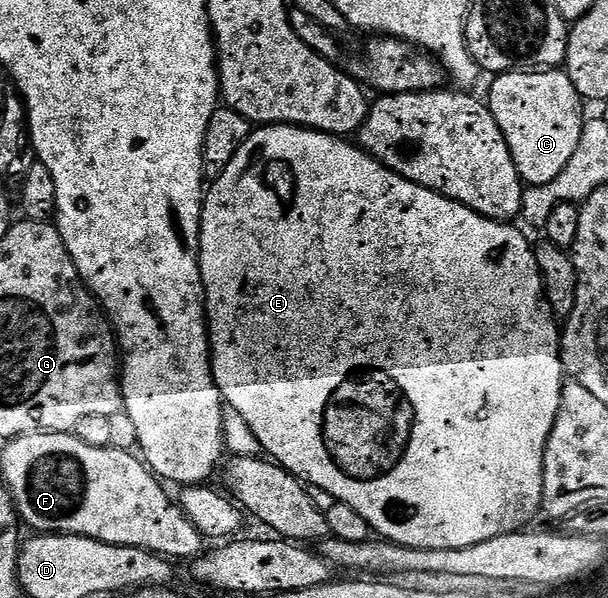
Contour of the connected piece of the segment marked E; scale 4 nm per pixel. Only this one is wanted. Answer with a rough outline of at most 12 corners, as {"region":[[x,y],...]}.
{"region":[[339,136],[211,181],[212,377],[377,537],[527,529],[533,241]]}

